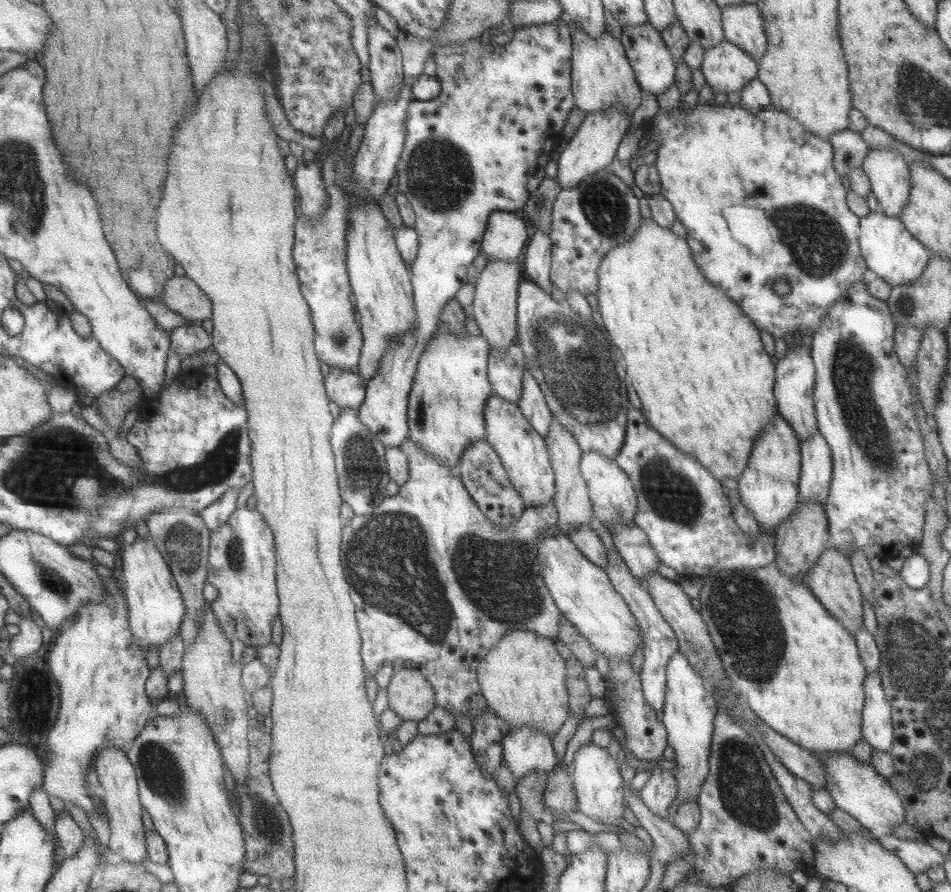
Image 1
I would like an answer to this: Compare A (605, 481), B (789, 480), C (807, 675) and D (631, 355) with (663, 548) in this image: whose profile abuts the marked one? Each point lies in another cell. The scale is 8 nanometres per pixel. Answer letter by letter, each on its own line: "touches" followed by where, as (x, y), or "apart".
A: touches (631, 486)
B: touches (766, 531)
C: touches (737, 569)
D: touches (675, 447)

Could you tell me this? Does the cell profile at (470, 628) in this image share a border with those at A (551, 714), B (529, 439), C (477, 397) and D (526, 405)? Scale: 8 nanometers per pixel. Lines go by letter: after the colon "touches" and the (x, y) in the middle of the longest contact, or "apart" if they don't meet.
A: touches (494, 646)
B: touches (543, 504)
C: touches (429, 455)
D: apart

